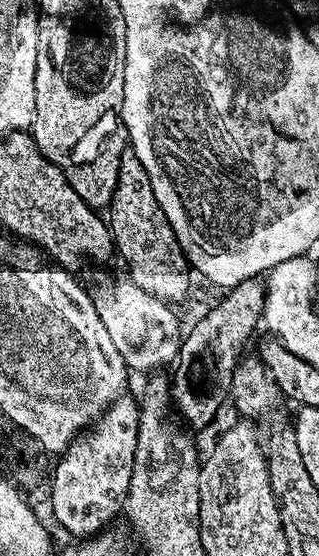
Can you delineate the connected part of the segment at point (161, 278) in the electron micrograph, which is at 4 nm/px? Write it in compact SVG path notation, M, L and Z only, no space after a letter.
M123 153L120 157L120 173L116 173L116 189L112 193L106 219L115 252L128 265L126 273L129 280L169 305L177 305L184 300L190 289L191 268L164 209L160 209L160 201L156 201L144 161L133 153Z

